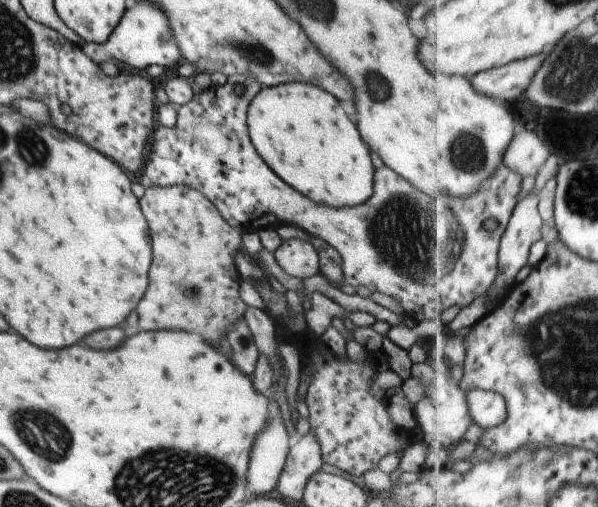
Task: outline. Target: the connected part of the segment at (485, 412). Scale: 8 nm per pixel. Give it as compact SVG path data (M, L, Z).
M481 388L471 390L468 395L469 410L471 410L474 422L483 429L497 428L507 422L511 409L508 407L505 396Z

